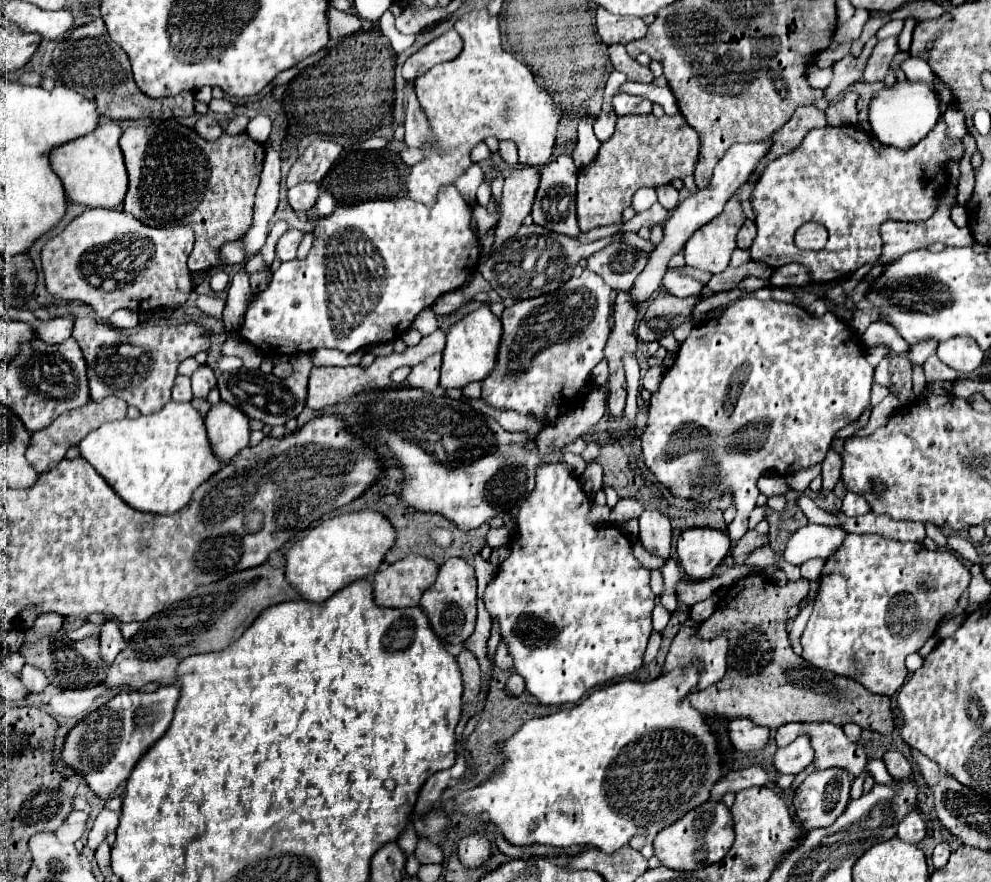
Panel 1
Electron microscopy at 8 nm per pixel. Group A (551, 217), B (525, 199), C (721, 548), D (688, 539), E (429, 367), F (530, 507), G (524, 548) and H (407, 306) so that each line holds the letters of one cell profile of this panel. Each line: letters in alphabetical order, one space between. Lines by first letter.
A
B
C D
E
F G
H

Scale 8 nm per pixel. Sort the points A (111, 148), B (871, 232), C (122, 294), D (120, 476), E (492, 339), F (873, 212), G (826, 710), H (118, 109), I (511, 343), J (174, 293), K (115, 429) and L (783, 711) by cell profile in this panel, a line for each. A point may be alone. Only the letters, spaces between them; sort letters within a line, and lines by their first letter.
A
B F
C J
D K
E
G L
H
I

